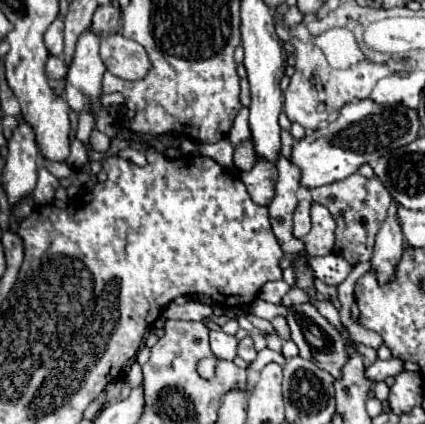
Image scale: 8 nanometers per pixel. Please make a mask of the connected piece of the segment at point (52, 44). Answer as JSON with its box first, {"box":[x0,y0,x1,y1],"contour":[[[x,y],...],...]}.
{"box":[45,18,63,56],"contour":[[[57,18],[45,32],[45,46],[51,56],[63,54],[63,20]]]}

